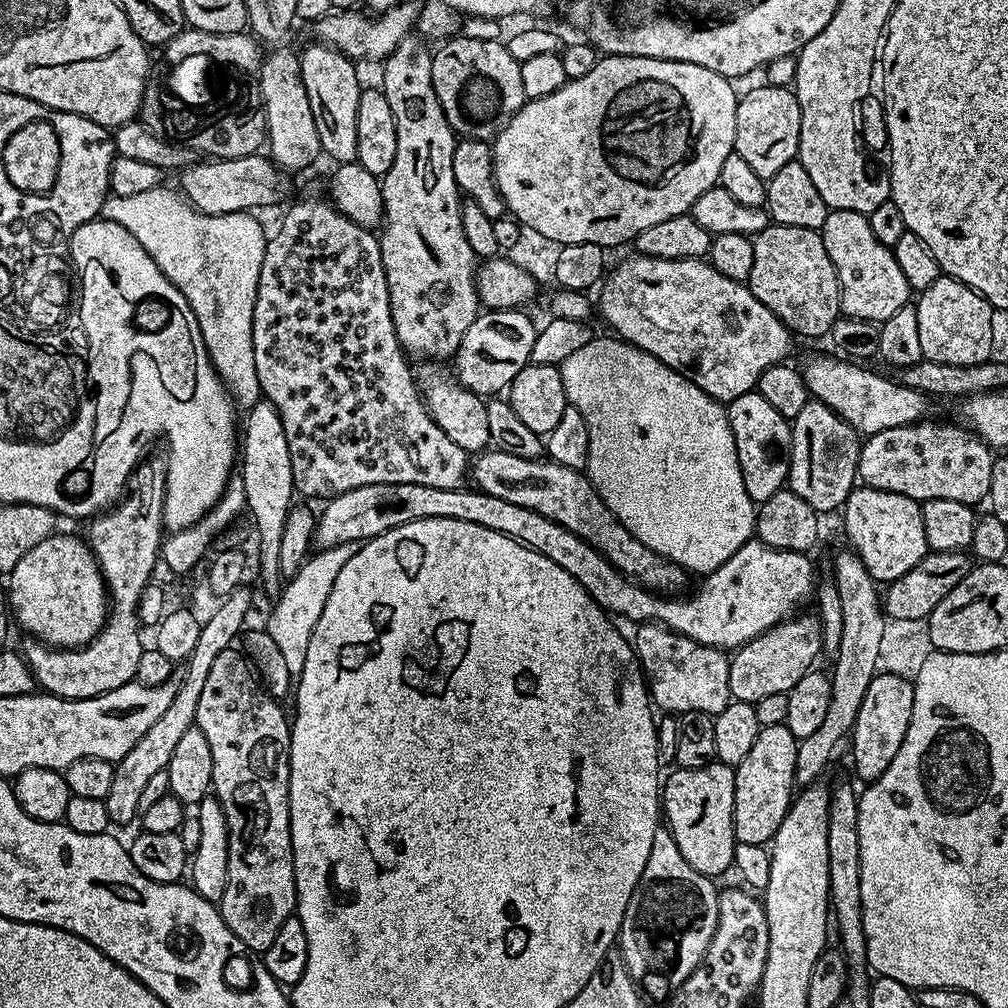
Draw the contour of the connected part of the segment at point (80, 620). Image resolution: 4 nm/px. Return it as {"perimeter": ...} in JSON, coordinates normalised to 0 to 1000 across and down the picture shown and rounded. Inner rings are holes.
{"perimeter":[[[55,528],[28,546],[8,569],[8,600],[13,614],[33,634],[49,642],[83,642],[106,615],[106,579],[86,539],[79,533]]]}

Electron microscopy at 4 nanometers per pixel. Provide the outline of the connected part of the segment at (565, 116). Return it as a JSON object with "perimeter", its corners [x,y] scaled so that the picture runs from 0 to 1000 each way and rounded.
{"perimeter":[[[596,55],[591,61],[589,69],[584,69],[581,73],[577,73],[577,77],[563,78],[554,89],[550,89],[550,93],[542,93],[538,97],[530,97],[529,99],[521,98],[519,105],[504,118],[500,128],[487,140],[489,173],[492,178],[493,188],[500,198],[501,207],[507,211],[516,223],[534,228],[541,235],[548,236],[559,243],[568,242],[569,240],[589,240],[600,248],[607,248],[610,242],[619,242],[622,238],[623,241],[630,239],[631,234],[637,232],[637,228],[645,228],[645,224],[650,224],[652,220],[661,220],[661,216],[669,216],[670,214],[686,211],[688,200],[692,200],[692,196],[696,196],[696,192],[700,192],[700,188],[711,186],[714,170],[716,169],[716,161],[720,161],[720,157],[730,146],[730,101],[732,91],[726,88],[726,83],[727,80],[721,75],[714,75],[708,69],[700,69],[696,65],[686,63],[685,62],[677,62],[676,60],[654,60],[653,58],[641,58],[640,56]]]}

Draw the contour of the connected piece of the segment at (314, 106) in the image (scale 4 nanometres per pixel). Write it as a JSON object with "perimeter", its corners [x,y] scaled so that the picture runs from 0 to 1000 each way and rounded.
{"perimeter":[[[310,42],[297,57],[300,85],[304,85],[304,97],[308,97],[308,113],[312,113],[318,152],[333,159],[334,164],[350,162],[355,153],[355,97],[359,90],[359,82],[353,76],[354,64],[334,48],[316,42]]]}

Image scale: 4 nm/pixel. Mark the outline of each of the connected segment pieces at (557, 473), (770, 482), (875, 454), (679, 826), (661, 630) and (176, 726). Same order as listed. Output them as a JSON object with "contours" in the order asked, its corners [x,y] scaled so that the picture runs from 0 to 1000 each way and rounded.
{"contours":[[[[481,446],[467,457],[466,476],[475,487],[490,490],[490,494],[498,494],[501,498],[510,498],[510,502],[522,502],[522,506],[530,506],[554,518],[554,522],[562,522],[565,530],[571,530],[573,534],[577,534],[577,538],[593,546],[593,550],[601,553],[616,569],[624,571],[626,575],[630,575],[639,583],[646,583],[652,589],[671,589],[678,584],[675,582],[679,579],[679,571],[681,572],[680,564],[670,560],[668,556],[663,556],[660,552],[645,546],[645,542],[637,542],[637,538],[633,538],[633,534],[629,534],[629,530],[625,530],[625,526],[621,526],[621,522],[617,522],[617,518],[601,502],[601,498],[592,490],[586,475],[578,467],[563,465],[545,454],[527,456],[505,448]]],[[[749,387],[721,398],[720,404],[728,442],[732,446],[732,458],[736,462],[736,474],[740,478],[740,490],[744,490],[747,500],[756,501],[779,483],[782,448],[786,445],[786,422]]],[[[925,416],[887,423],[887,427],[875,427],[860,434],[853,441],[853,457],[849,463],[852,475],[862,484],[899,490],[899,494],[914,498],[942,494],[968,502],[971,496],[979,497],[984,481],[985,445],[951,420],[932,421]]],[[[707,756],[691,762],[671,762],[662,767],[657,778],[657,813],[669,827],[677,851],[692,863],[692,867],[712,871],[727,858],[732,836],[728,823],[729,761]]],[[[650,617],[636,618],[630,624],[629,642],[643,681],[643,689],[656,707],[695,706],[708,712],[720,704],[726,694],[721,646],[664,627],[658,619]]],[[[244,579],[234,582],[217,598],[219,600],[211,607],[210,613],[206,617],[203,616],[195,640],[192,641],[190,650],[185,656],[187,664],[183,667],[183,675],[178,676],[179,684],[177,688],[173,688],[173,696],[169,696],[165,708],[161,708],[161,712],[157,712],[157,716],[153,716],[153,720],[149,720],[149,724],[141,728],[137,740],[133,740],[133,744],[129,744],[125,752],[114,755],[115,763],[109,779],[109,788],[105,788],[103,793],[105,807],[112,818],[127,817],[140,809],[137,795],[141,792],[141,784],[149,777],[151,769],[166,763],[181,728],[193,719],[196,692],[200,692],[200,681],[204,681],[204,669],[208,669],[208,661],[212,661],[212,653],[216,653],[220,644],[231,640],[234,627],[236,631],[243,622],[241,619],[250,601],[250,587],[246,582],[247,580]]]]}

